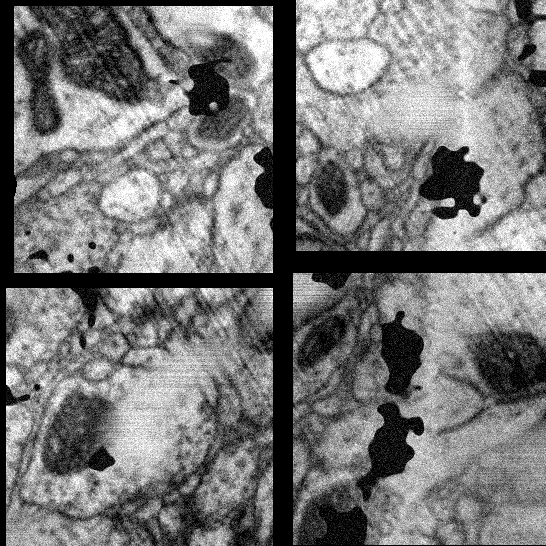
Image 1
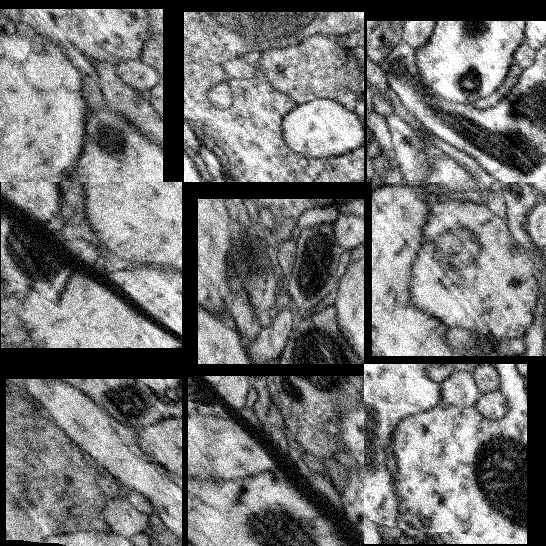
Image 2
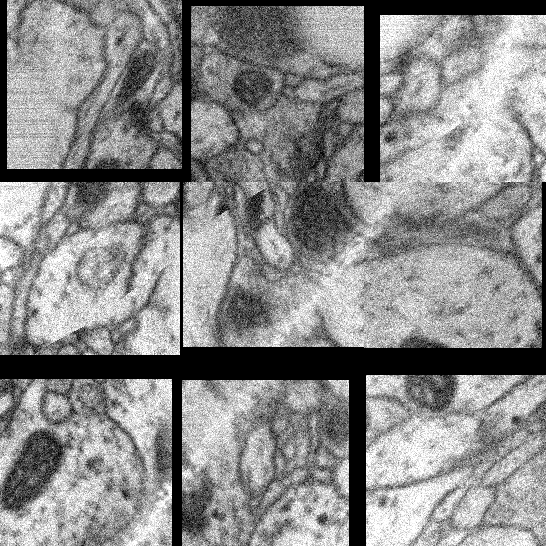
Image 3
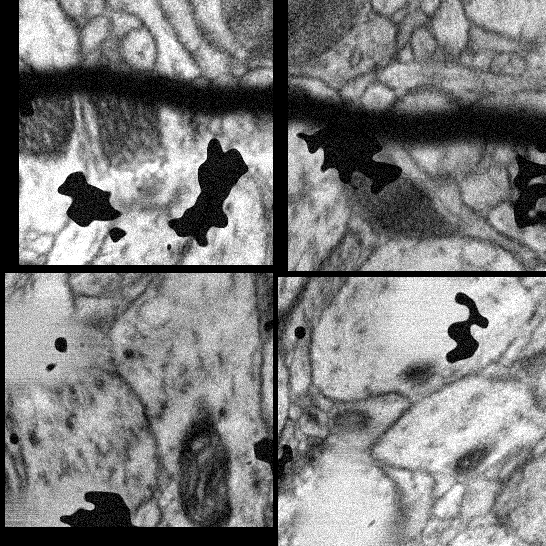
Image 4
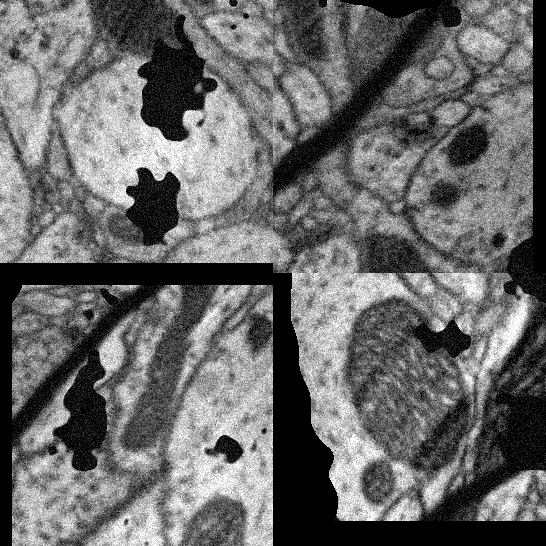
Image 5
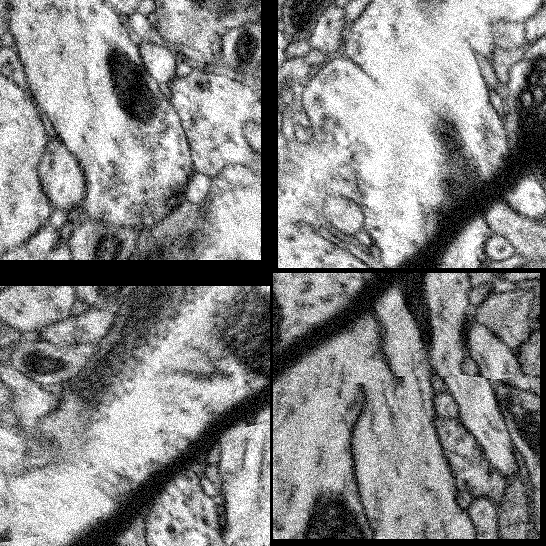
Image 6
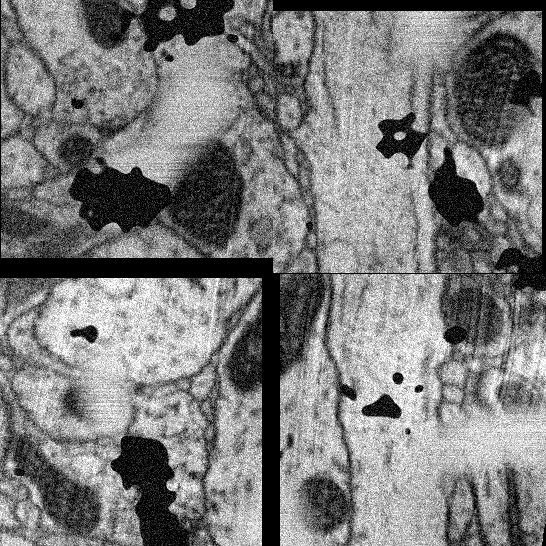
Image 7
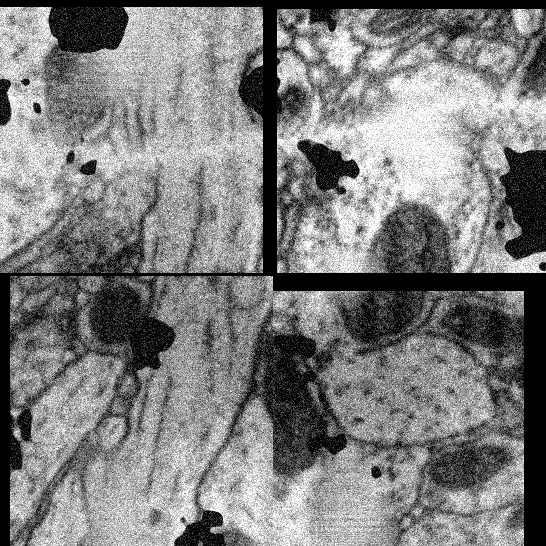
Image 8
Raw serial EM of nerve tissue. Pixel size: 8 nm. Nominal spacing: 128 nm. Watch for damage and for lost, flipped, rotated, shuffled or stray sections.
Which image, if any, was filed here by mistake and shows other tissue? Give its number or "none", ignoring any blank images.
none

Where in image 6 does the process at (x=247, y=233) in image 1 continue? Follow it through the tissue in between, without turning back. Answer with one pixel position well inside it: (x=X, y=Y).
(x=295, y=534)

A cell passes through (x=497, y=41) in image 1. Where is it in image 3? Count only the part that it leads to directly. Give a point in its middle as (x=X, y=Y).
(x=422, y=77)

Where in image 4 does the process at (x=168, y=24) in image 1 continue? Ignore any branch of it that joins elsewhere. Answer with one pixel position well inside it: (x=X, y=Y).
(x=33, y=23)

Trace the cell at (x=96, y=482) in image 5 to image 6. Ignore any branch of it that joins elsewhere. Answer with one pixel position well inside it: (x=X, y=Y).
(x=473, y=473)

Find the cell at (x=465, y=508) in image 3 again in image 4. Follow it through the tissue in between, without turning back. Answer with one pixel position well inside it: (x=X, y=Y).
(x=480, y=496)

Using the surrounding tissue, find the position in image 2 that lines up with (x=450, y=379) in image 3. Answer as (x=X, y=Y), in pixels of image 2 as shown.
(x=172, y=386)

